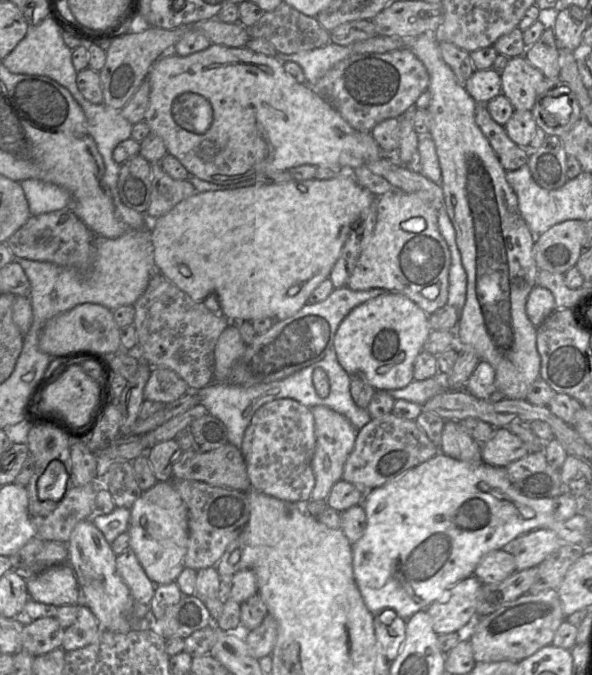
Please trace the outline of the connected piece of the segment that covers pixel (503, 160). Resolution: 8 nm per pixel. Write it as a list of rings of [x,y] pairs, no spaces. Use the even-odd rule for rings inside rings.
[[[485,104],[475,108],[475,122],[488,140],[505,171],[519,169],[527,163],[529,151],[515,144],[507,135],[504,126],[496,123]]]

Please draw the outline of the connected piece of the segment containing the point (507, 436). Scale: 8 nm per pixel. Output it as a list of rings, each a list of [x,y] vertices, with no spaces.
[[[507,427],[495,428],[492,437],[481,444],[482,461],[491,466],[506,467],[529,452],[525,443]]]

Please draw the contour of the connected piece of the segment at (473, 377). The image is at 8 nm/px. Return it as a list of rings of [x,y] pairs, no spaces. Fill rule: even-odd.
[[[480,360],[468,378],[464,389],[471,395],[489,402],[505,398],[495,385],[495,371],[486,361]]]

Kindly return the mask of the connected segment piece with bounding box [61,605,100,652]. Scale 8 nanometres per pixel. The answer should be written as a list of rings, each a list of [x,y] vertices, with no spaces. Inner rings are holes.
[[[80,605],[76,621],[65,628],[61,648],[66,652],[92,643],[100,632],[100,626],[92,611]]]

